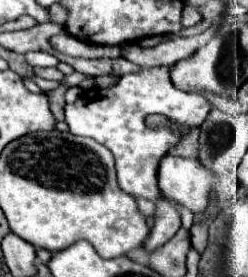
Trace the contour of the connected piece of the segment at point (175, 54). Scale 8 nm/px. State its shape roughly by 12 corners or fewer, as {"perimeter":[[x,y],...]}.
{"perimeter":[[216,27],[196,37],[164,41],[152,49],[122,47],[142,67],[172,65],[206,45]]}

